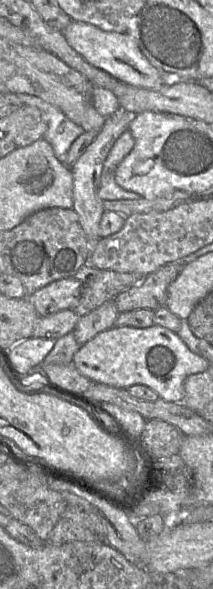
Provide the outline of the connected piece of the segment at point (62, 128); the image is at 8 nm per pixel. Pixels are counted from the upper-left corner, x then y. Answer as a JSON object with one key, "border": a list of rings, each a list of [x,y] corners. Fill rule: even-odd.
{"border":[[[18,94],[18,97],[23,105],[38,108],[46,117],[48,128],[43,138],[52,145],[59,160],[67,165],[67,153],[70,146],[85,130],[68,119],[60,109],[37,96]]]}

